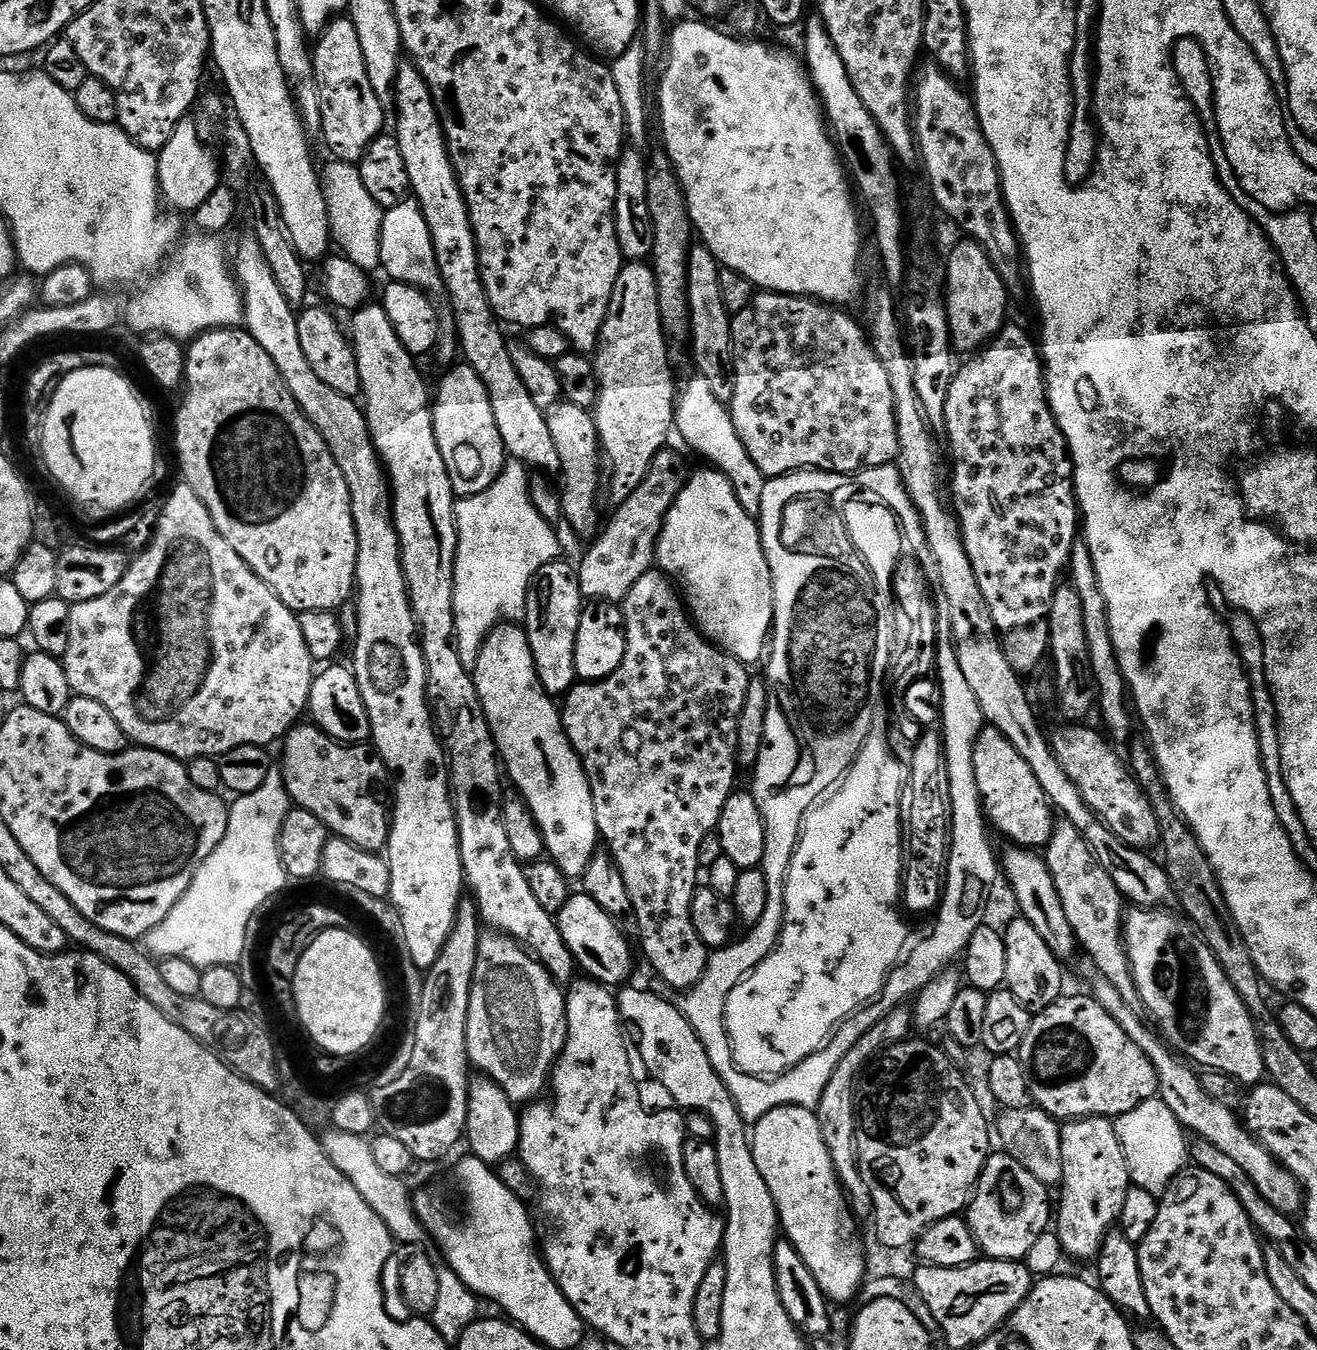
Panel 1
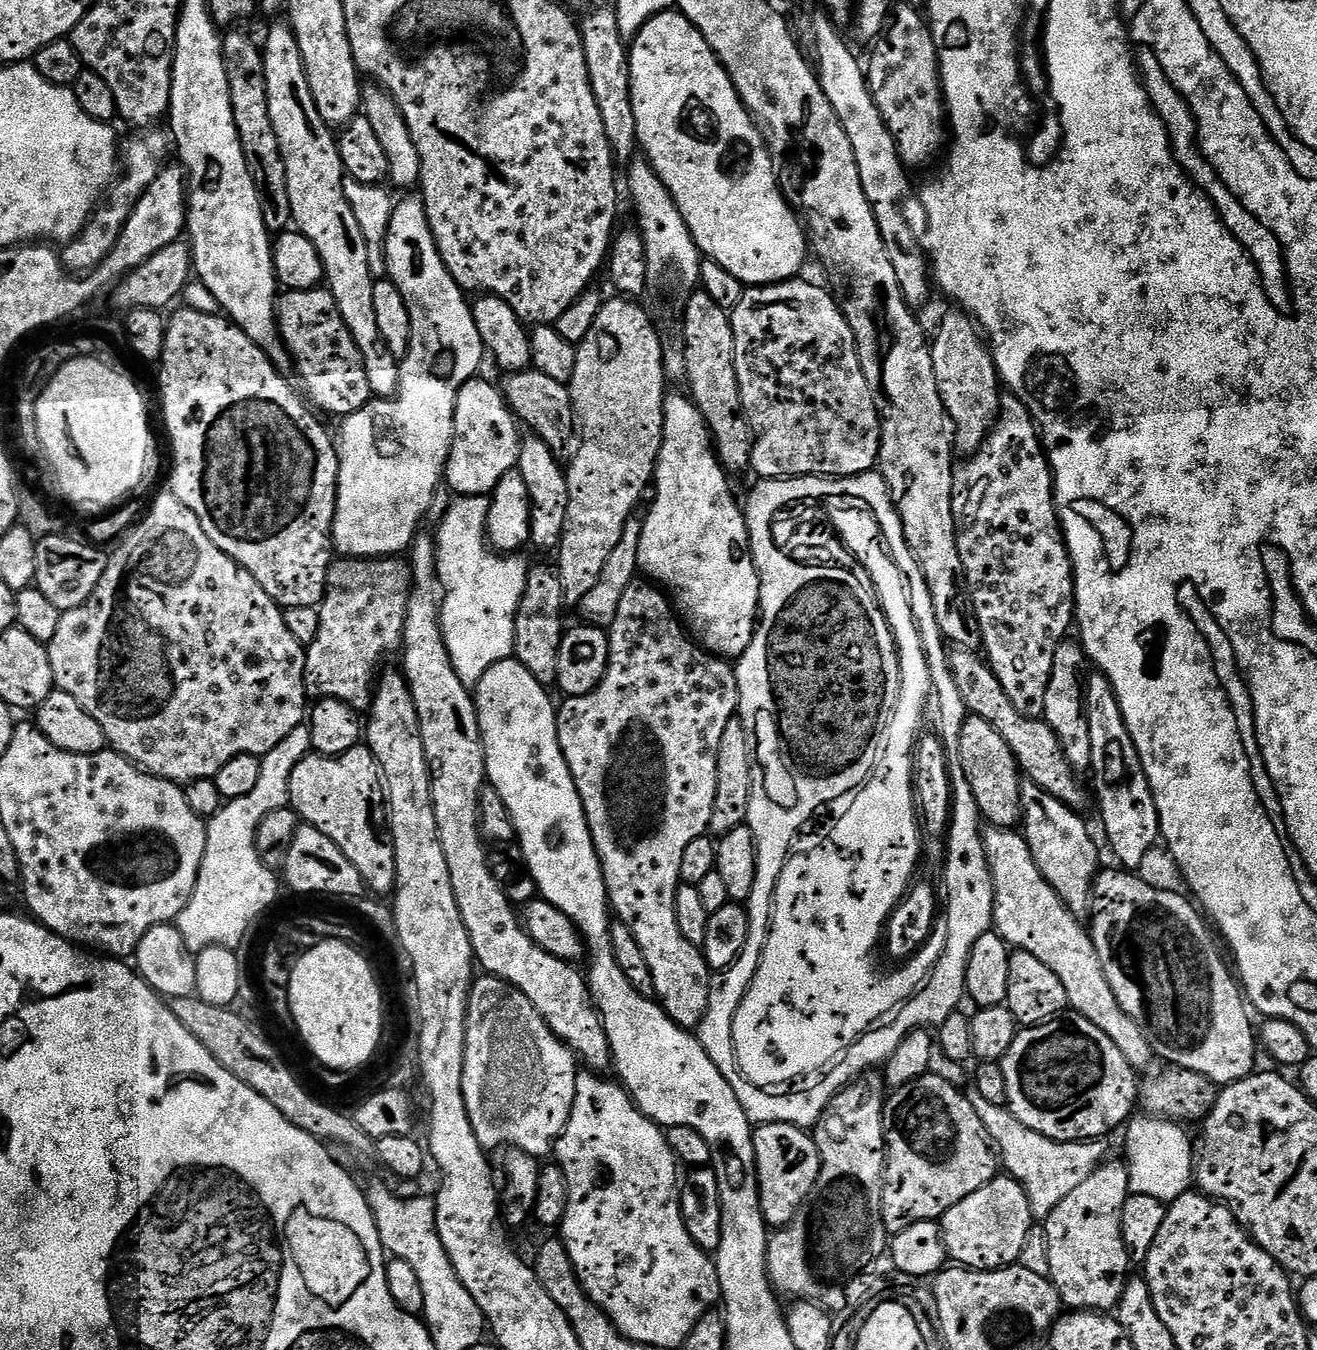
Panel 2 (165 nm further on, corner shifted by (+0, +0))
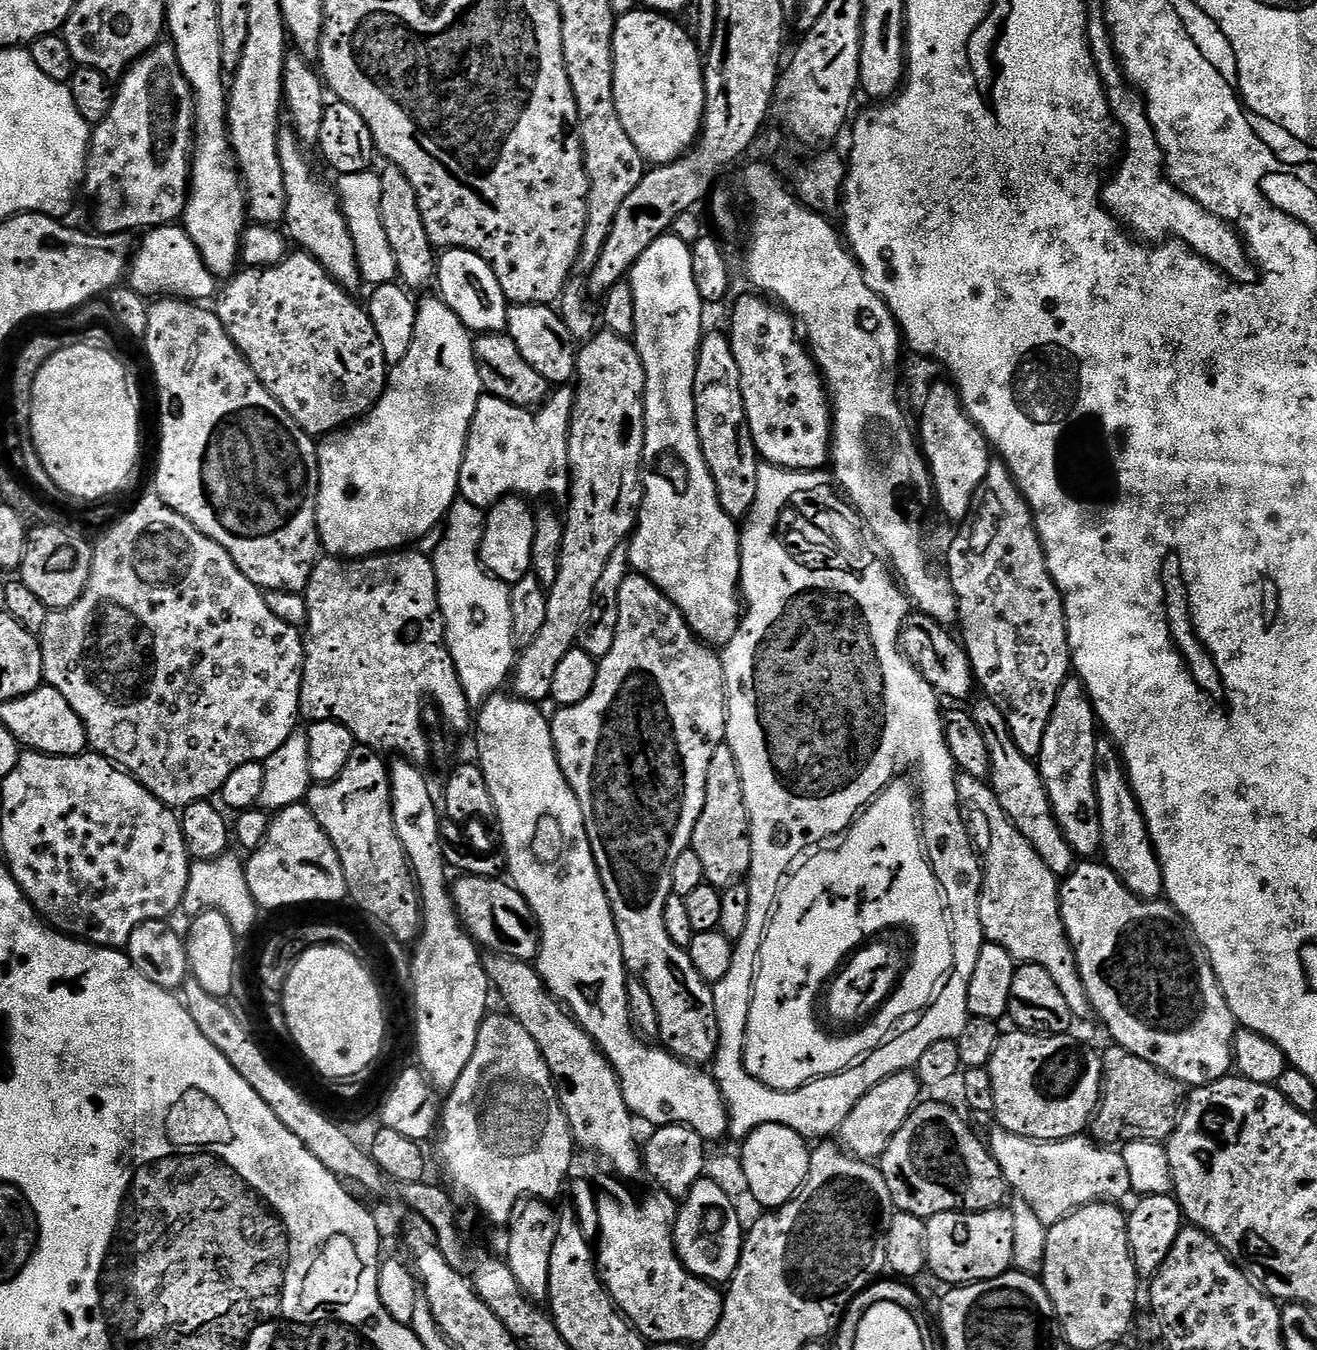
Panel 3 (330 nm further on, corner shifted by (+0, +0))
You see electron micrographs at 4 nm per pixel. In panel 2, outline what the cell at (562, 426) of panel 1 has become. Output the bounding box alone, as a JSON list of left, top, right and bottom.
[498,370,578,461]

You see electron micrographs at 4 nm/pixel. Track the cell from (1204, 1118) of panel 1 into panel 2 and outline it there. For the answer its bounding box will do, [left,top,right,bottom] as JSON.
[982,826,1154,1069]

